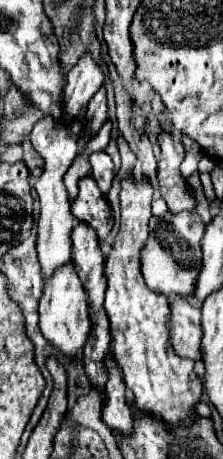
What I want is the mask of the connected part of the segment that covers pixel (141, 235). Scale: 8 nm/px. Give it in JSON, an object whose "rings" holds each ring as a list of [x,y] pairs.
{"rings":[[[134,177],[122,179],[120,231],[114,239],[112,251],[104,259],[104,275],[108,279],[104,309],[110,319],[112,351],[118,367],[122,369],[126,387],[134,393],[136,407],[160,417],[170,425],[186,425],[192,423],[190,413],[194,413],[194,405],[200,401],[202,381],[194,373],[194,361],[178,357],[168,341],[168,299],[160,293],[150,291],[140,275],[138,253],[148,237],[148,219],[152,217],[152,195],[154,187],[148,177],[142,177],[140,181]]]}

